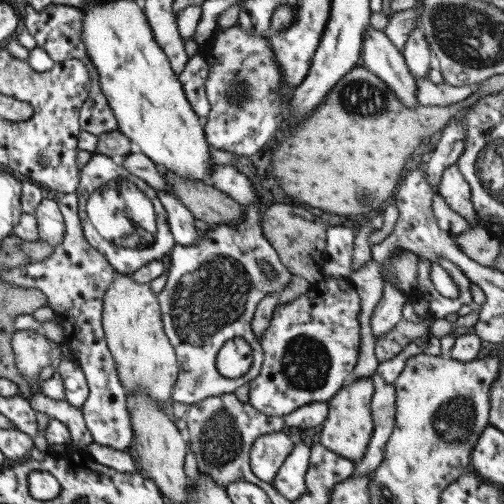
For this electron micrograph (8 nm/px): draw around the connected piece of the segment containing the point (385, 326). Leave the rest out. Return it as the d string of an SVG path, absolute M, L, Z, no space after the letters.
M387 276L382 278L382 296L369 318L369 328L374 338L387 334L393 326L402 322L402 307L405 300L410 297L399 291L393 282L389 282Z

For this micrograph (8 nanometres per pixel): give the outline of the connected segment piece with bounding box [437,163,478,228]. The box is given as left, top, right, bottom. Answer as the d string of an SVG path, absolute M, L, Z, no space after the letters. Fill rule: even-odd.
M456 163L443 170L437 192L451 210L463 215L468 228L475 226L473 222L478 222L478 219L471 204L470 188L468 182L459 173Z

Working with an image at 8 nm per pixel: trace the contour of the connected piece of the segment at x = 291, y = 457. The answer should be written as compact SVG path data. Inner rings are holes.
M296 443L273 477L273 488L287 500L299 498L305 491L304 476L308 467L309 447Z

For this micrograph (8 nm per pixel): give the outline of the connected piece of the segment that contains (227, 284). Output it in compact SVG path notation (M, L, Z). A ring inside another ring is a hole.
M255 188L255 193L257 193L257 200L253 202L253 204L249 204L249 206L243 206L243 220L239 225L235 227L231 227L230 225L217 225L211 226L211 229L207 229L200 233L200 236L196 242L189 247L183 247L175 244L168 254L169 256L169 268L167 268L167 280L165 281L165 285L163 289L156 295L157 305L159 306L159 312L161 312L161 322L163 332L165 336L168 338L171 346L173 347L176 362L178 363L178 376L175 384L173 384L173 390L171 390L171 398L175 402L181 402L183 404L193 404L199 402L201 400L205 400L205 398L209 398L209 396L219 396L219 394L229 394L229 392L234 392L236 388L239 388L241 384L244 382L249 382L255 380L260 374L260 367L263 361L263 353L261 352L260 341L255 339L255 335L253 335L253 331L251 331L251 323L250 319L252 318L252 314L256 310L256 305L259 303L259 300L266 296L267 294L278 294L282 291L286 285L291 281L291 274L283 267L283 264L278 260L276 253L273 251L273 247L271 247L267 240L262 236L262 230L260 228L260 222L262 220L262 213L259 208L261 208L261 194L258 194L257 188ZM259 262L269 263L269 266L273 267L273 272L275 273L275 277L269 279L265 274L263 274L263 270L259 268ZM233 337L241 337L248 341L249 346L251 347L251 364L248 372L245 376L237 378L237 379L225 379L223 376L220 376L217 373L217 370L214 366L215 355L221 345L227 341L227 339Z

